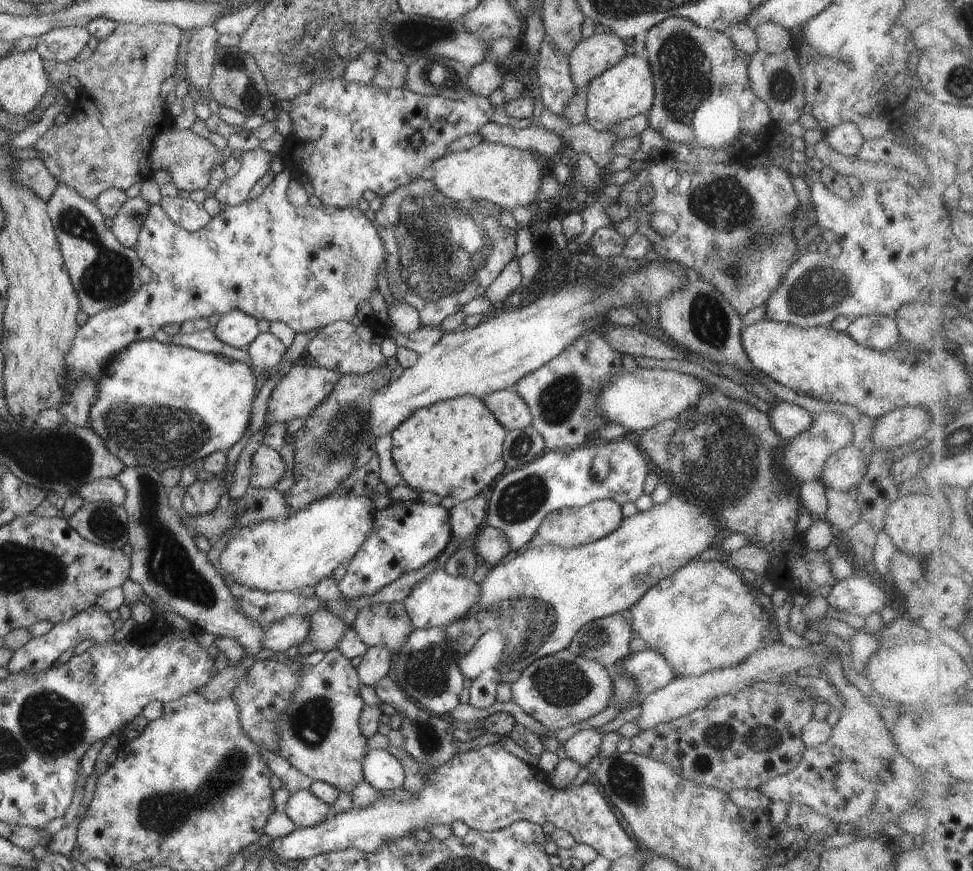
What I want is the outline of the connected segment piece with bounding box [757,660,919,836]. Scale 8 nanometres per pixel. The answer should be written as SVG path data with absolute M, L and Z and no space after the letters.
M830 662L823 664L823 677L839 691L843 702L843 709L840 711L840 718L837 724L832 727L831 736L813 748L806 748L801 761L789 773L771 778L761 786L760 793L769 799L770 802L780 800L783 803L798 803L807 806L812 812L825 816L836 826L839 824L854 825L854 833L864 836L876 835L875 830L880 828L885 821L893 821L901 812L911 808L915 803L915 796L919 788L915 787L915 768L908 764L903 756L899 756L892 747L892 736L887 736L889 730L884 724L879 708L868 703L865 696L853 684L850 684L843 676L843 664Z

